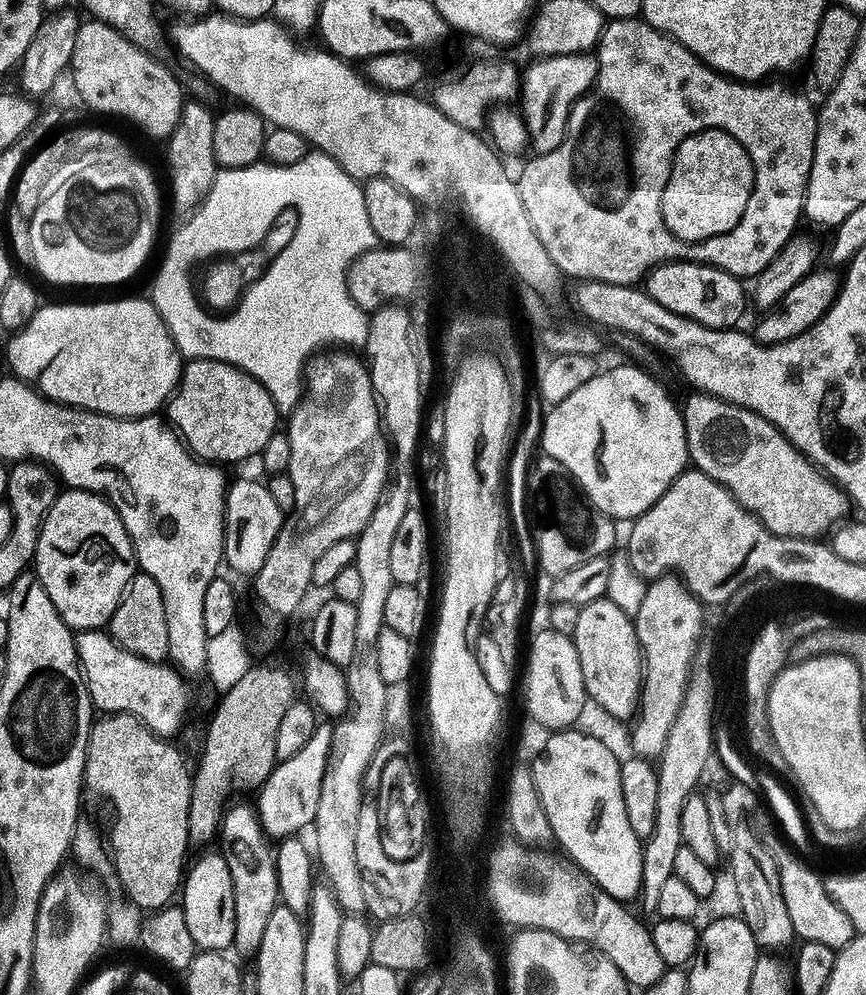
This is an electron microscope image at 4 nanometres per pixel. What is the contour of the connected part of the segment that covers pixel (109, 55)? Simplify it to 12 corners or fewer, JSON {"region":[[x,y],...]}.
{"region":[[109,24],[78,30],[70,77],[86,107],[168,142],[175,74]]}

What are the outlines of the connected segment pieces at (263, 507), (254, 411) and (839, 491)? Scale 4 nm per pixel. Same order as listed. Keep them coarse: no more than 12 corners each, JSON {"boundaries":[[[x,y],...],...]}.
{"boundaries":[[[267,483],[228,489],[226,564],[251,577],[286,514]],[[194,360],[166,405],[196,459],[259,457],[278,432],[266,386]],[[758,414],[684,420],[691,463],[765,533],[819,541],[847,492]]]}

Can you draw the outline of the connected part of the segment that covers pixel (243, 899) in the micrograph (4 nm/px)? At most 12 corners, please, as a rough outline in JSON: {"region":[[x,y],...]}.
{"region":[[233,803],[222,840],[235,951],[255,957],[281,907],[277,849],[255,807]]}

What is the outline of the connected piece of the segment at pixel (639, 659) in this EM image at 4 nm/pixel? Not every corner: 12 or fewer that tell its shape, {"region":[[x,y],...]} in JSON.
{"region":[[612,600],[580,608],[574,643],[589,697],[631,698],[644,654]]}

